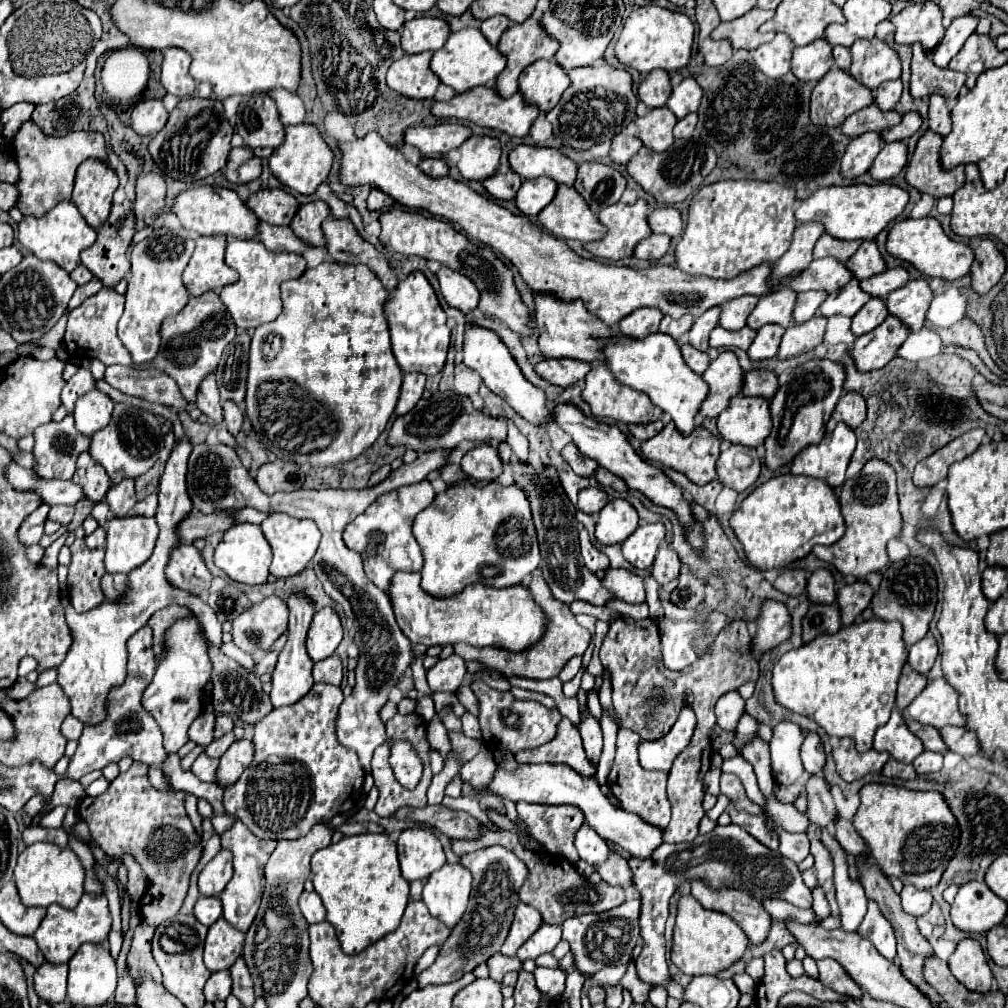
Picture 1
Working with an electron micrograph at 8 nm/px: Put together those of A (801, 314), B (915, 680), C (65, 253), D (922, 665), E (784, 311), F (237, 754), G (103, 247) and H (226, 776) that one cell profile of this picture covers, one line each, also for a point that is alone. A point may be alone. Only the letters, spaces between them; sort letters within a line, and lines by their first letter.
A
B
C
D
E
F H
G

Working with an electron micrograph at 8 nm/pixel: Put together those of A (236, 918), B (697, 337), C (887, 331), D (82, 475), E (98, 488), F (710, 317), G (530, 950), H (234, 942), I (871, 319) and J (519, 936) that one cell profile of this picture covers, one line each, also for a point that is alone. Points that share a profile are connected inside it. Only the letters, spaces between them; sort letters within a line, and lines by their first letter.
A
B F
C
D E
G
H
I
J

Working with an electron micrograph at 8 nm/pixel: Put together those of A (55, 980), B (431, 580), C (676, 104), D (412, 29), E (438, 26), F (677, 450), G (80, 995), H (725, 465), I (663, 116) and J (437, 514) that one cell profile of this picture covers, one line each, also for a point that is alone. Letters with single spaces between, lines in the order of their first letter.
A
B J
C
D E
F
G
H
I

